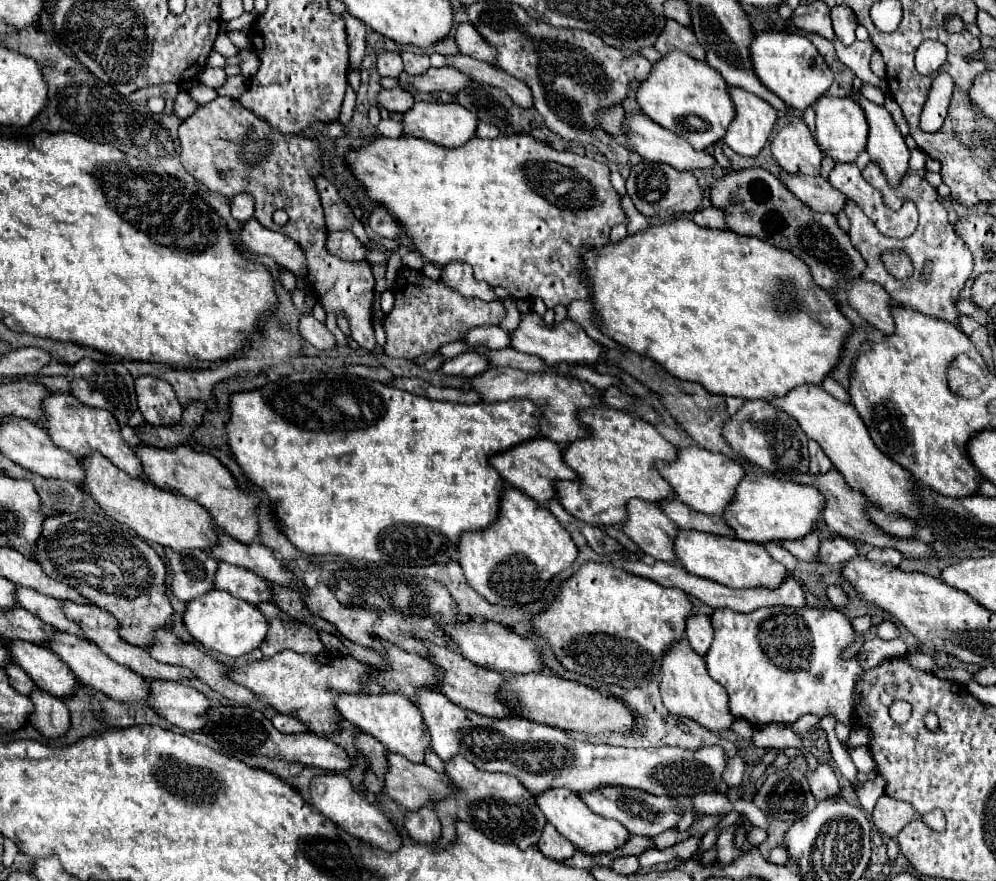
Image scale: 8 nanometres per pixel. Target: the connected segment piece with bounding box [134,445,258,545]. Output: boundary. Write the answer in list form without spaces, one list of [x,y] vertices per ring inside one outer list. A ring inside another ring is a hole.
[[[136,445],[134,447],[136,457],[142,463],[142,471],[146,475],[146,479],[150,483],[154,483],[156,487],[164,489],[164,491],[174,491],[180,493],[196,503],[200,503],[214,519],[214,523],[226,531],[228,535],[232,535],[234,539],[238,539],[240,543],[256,543],[258,541],[258,523],[256,523],[256,499],[248,497],[246,493],[242,493],[236,483],[234,477],[230,475],[230,471],[212,455],[204,455],[194,451],[192,447],[184,447],[178,445],[174,449],[160,449],[154,445]]]

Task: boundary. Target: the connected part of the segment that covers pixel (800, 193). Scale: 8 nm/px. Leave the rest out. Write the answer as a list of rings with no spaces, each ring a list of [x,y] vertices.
[[[780,169],[778,179],[798,197],[802,203],[812,207],[818,213],[838,213],[844,207],[846,197],[840,195],[826,179],[822,177],[810,177],[810,175],[794,175],[784,169]]]

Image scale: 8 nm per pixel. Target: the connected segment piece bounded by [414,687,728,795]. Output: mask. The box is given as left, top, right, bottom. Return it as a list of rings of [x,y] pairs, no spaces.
[[[430,687],[418,689],[414,703],[422,711],[426,731],[432,739],[432,751],[442,761],[462,755],[482,771],[498,771],[516,777],[532,793],[542,793],[552,787],[566,787],[578,793],[602,785],[638,787],[652,795],[688,795],[688,789],[696,793],[716,793],[716,785],[722,783],[728,763],[724,749],[718,745],[690,751],[682,747],[622,749],[576,741],[562,729],[540,725],[524,717],[492,719],[466,711]]]

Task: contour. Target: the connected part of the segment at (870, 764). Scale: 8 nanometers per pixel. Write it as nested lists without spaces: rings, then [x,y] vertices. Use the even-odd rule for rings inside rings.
[[[846,743],[846,751],[848,751],[852,763],[856,765],[858,773],[866,775],[868,781],[874,781],[878,773],[876,773],[876,763],[874,763],[874,759],[872,759],[870,749],[868,749],[868,747],[850,747],[850,745]]]

